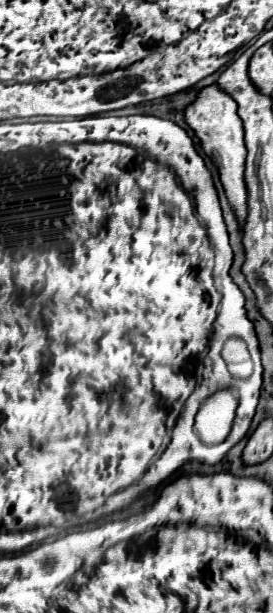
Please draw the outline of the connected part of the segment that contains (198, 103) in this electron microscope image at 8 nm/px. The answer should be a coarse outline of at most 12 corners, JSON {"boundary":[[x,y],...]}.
{"boundary":[[217,85],[185,109],[185,121],[219,169],[243,231],[247,187],[237,103]]}

